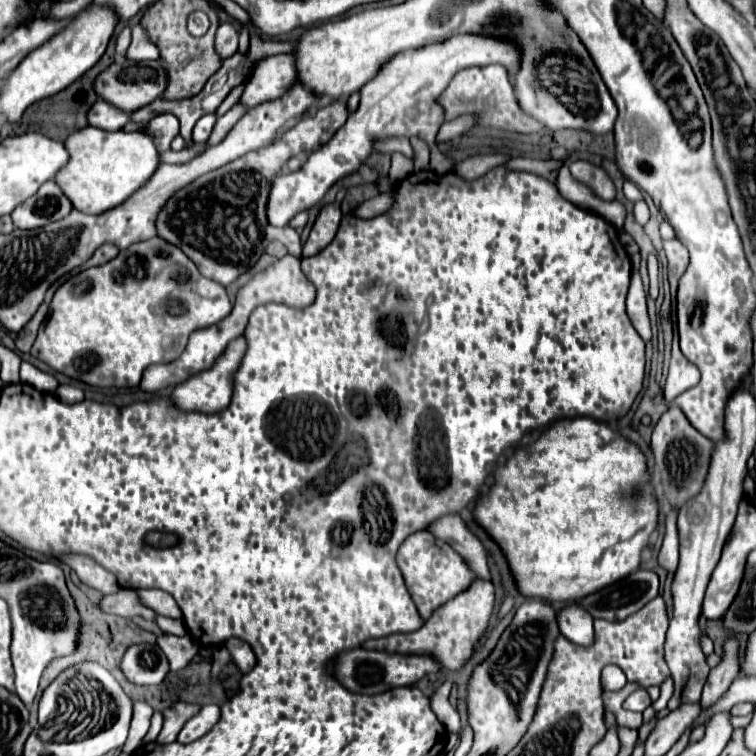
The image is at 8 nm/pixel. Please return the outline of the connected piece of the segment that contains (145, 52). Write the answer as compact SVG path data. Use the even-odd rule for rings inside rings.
M142 26L132 28L132 42L126 50L126 58L130 58L130 60L158 60L158 48L148 40Z

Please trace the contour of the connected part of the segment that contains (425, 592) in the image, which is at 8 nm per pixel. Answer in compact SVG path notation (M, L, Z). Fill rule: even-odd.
M414 532L410 534L397 551L396 562L402 572L406 588L416 604L422 610L422 618L428 620L434 608L448 602L458 592L466 590L470 582L476 578L472 570L464 564L464 560L442 540L434 538L430 532Z

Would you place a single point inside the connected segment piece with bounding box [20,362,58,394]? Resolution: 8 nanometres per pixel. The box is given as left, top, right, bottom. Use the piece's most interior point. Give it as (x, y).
(29, 374)

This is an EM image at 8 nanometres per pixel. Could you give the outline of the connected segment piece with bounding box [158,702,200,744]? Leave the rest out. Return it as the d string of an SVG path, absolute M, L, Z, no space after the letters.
M176 702L168 710L164 710L162 712L164 714L164 726L162 726L162 732L158 736L158 742L162 742L162 744L174 742L178 732L182 730L182 726L198 712L200 712L200 706L192 706L186 702Z

